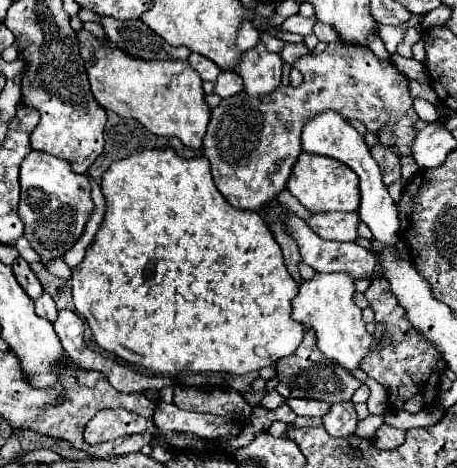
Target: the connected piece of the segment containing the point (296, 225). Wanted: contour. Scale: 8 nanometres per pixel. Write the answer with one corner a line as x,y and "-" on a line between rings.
289,213
289,219
287,219
287,227
289,227
289,233
299,241
299,251
301,251
301,259
305,265
313,267
315,271
325,271
325,273
335,273
335,271
345,271
349,273
353,279
373,279
375,273
375,257
359,247
357,243
339,243
339,241
325,241
325,239
319,239
317,233
313,233
303,219
295,217
293,213

